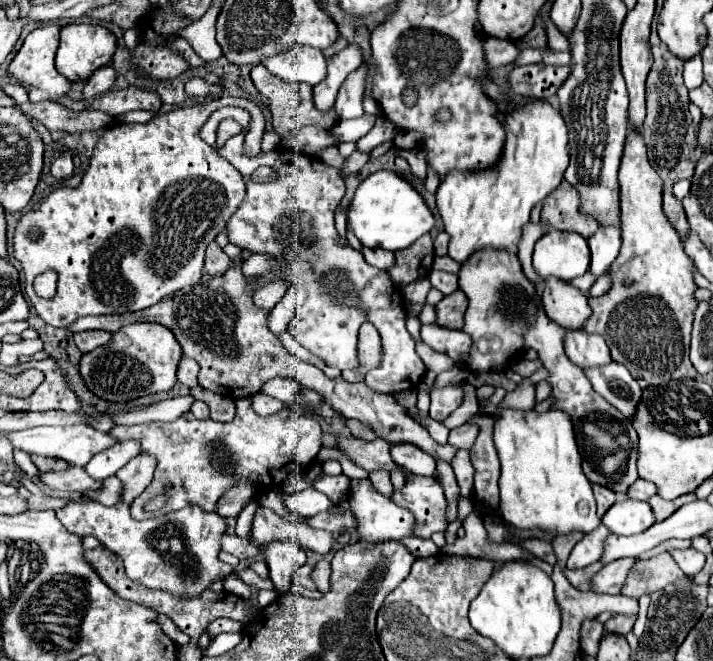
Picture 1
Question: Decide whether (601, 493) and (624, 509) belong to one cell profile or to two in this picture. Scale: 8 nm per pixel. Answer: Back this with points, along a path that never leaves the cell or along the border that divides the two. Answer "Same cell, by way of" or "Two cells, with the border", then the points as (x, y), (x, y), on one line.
Two cells, with the border (600, 519), (605, 515), (605, 512), (607, 512), (607, 510), (609, 510), (609, 508), (611, 508), (613, 504), (615, 504), (616, 499), (618, 497)

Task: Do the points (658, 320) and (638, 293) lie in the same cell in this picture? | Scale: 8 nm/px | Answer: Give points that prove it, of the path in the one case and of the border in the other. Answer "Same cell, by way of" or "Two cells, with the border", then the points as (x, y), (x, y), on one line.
Same cell, by way of (645, 308)

